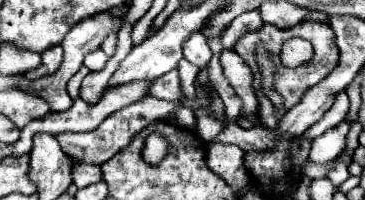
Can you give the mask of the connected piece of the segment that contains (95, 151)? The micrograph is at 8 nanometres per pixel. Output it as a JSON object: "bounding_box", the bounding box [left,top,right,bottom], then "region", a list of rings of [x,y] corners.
{"bounding_box":[55,97,177,165],"region":[[[145,97],[139,103],[133,103],[133,105],[125,107],[125,109],[119,109],[113,115],[109,115],[99,125],[99,131],[66,132],[56,135],[55,138],[61,145],[63,153],[67,153],[71,157],[83,157],[83,161],[91,163],[91,165],[101,165],[107,159],[111,159],[117,151],[127,147],[127,143],[131,143],[133,135],[143,131],[147,125],[151,125],[155,121],[175,123],[175,111],[177,111],[177,103],[173,103],[173,101],[161,101],[161,99],[155,99],[155,97]]]}

